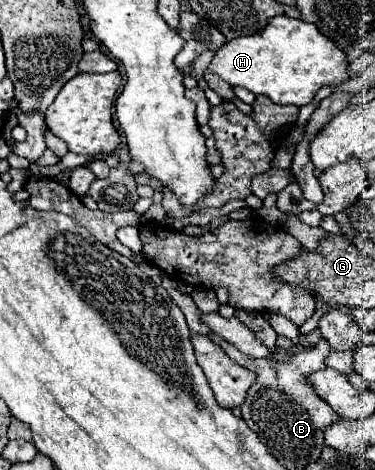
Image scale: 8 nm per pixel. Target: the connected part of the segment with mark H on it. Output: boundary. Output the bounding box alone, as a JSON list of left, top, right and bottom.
[208,16,348,106]

